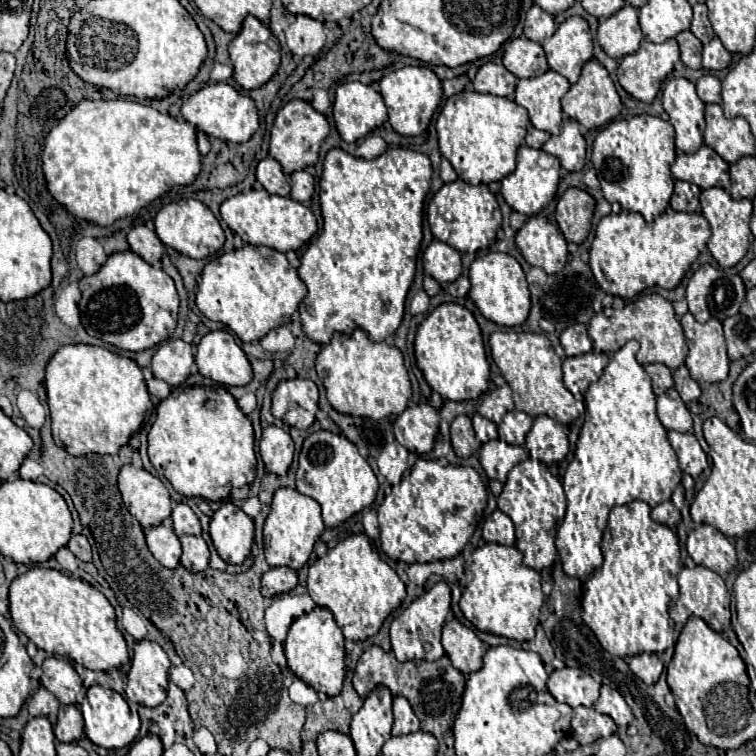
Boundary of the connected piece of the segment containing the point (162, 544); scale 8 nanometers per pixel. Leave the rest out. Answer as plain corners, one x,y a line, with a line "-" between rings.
168,523
156,525
156,527
148,527
146,531
146,543
150,553
168,569
174,569
180,563
180,541
174,533
174,529

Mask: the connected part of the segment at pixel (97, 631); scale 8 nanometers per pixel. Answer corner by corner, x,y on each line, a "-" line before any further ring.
34,567
12,581
8,601
14,627
46,653
64,655
92,671
110,671
130,659
110,601
82,579

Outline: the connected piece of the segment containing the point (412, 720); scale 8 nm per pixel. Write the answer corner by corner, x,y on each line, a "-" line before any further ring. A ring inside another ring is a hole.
394,697
394,725
392,725
392,735
408,735
420,729
420,721
418,717
414,717
414,711
410,707
410,703
404,697

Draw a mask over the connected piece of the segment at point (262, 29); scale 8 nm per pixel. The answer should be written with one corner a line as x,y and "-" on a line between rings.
248,15
244,19
242,31
234,37
234,41
228,45
230,59
234,65
234,79
244,87
244,89
256,89
264,85
280,67
280,43
270,31
268,25
258,21
254,15

